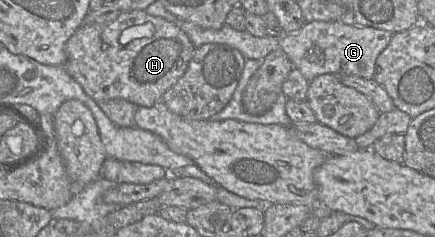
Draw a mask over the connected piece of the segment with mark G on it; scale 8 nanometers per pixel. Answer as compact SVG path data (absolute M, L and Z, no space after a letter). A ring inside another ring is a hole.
M312 21L305 23L298 31L282 36L279 48L308 81L322 74L372 79L377 57L388 46L392 35L391 32L373 27L338 21Z

